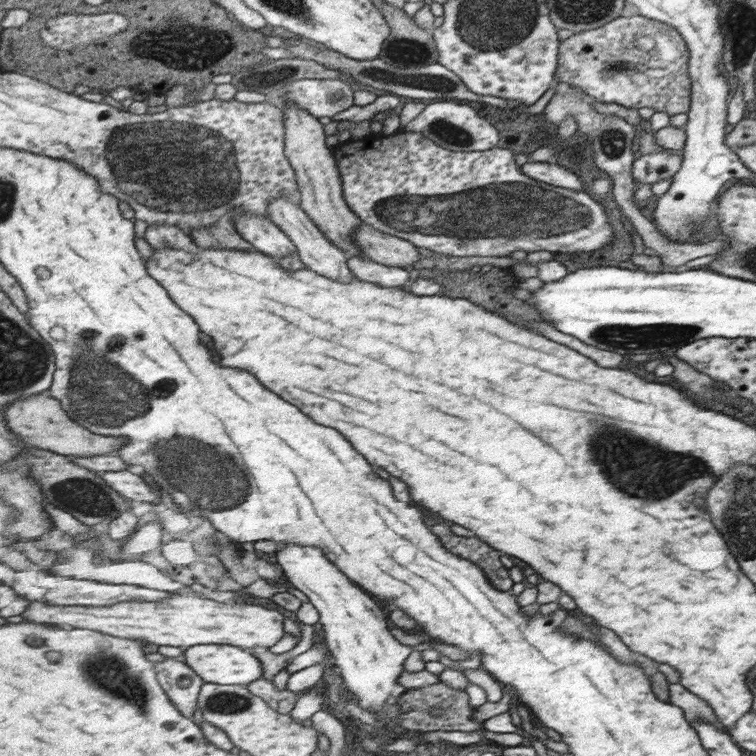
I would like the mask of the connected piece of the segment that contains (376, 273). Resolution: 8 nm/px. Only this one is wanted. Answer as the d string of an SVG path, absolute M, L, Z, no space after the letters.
M351 256L349 266L356 279L376 284L382 288L402 287L409 281L409 273L404 268L378 264L366 256Z

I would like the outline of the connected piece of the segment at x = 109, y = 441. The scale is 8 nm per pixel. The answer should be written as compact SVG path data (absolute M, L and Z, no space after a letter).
M48 392L22 398L16 404L8 406L5 412L9 427L23 442L35 447L50 450L67 457L102 456L124 452L127 438L125 436L104 436L84 428L77 420L72 420L64 410L62 402L52 398Z

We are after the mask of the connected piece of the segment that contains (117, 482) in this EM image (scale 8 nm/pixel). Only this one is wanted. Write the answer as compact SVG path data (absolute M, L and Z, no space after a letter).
M128 469L114 472L103 472L104 480L113 486L117 492L130 500L155 504L159 501L159 493L140 477L130 473Z

